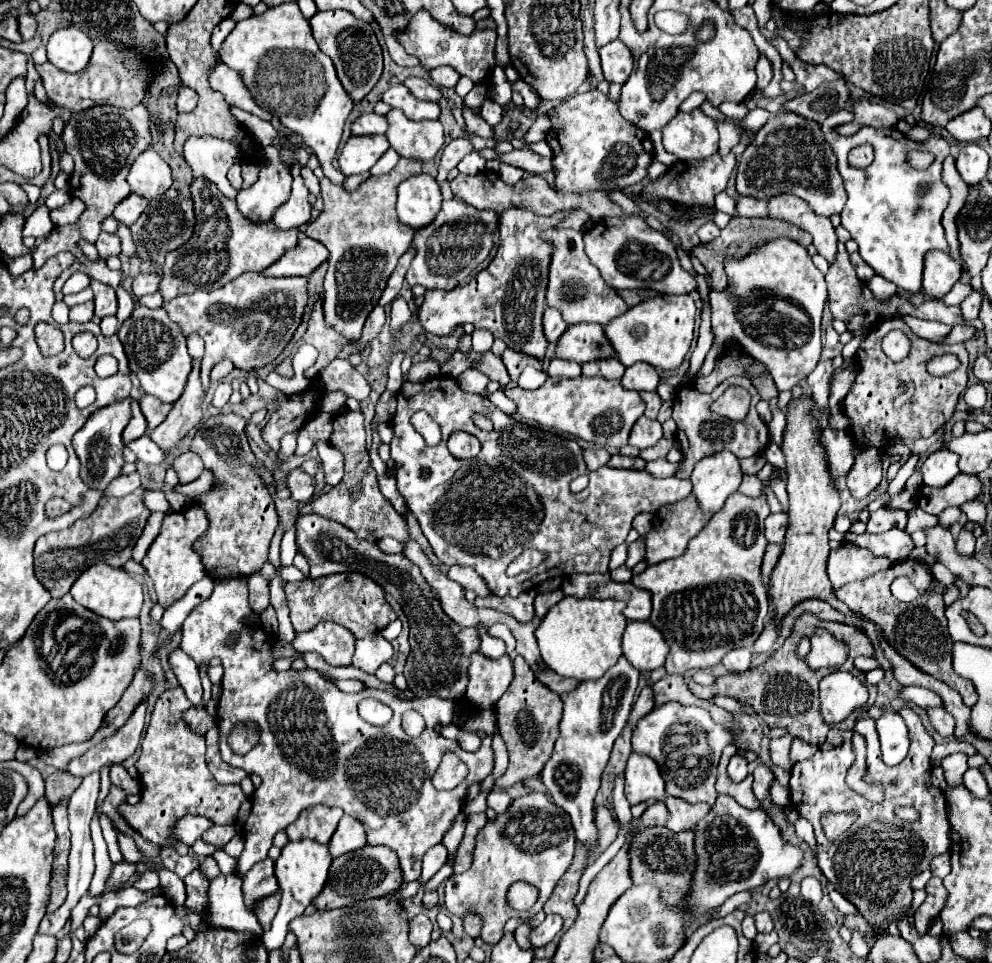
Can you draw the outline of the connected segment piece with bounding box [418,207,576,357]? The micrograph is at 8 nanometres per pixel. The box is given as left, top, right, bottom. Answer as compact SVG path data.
M506 209L500 215L500 247L492 263L462 287L454 287L452 291L428 289L424 293L424 303L418 309L418 321L422 329L438 337L448 337L458 327L472 323L476 329L490 329L494 337L504 339L504 343L512 349L532 353L534 357L544 357L548 339L542 329L542 313L552 261L552 245L544 241L542 233L546 229L556 229L560 221L574 211L576 209L556 211L546 221L538 223L530 209Z

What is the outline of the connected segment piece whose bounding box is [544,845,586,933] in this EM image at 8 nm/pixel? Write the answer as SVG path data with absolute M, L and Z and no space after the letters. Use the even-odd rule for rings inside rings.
M576 845L576 855L572 865L568 867L568 871L564 873L564 877L560 879L560 883L556 885L556 889L552 891L552 897L546 901L544 905L544 913L558 913L564 917L564 927L562 933L566 933L570 929L570 923L576 921L576 907L574 907L574 897L578 891L578 881L584 873L586 865L584 865L584 849L580 849L580 845Z

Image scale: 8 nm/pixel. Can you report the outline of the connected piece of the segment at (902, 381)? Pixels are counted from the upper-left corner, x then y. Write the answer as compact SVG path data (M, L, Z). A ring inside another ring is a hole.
M900 317L884 319L876 329L872 329L866 341L856 351L856 363L860 367L856 383L852 391L844 399L844 413L852 419L850 431L856 437L856 459L848 473L848 487L854 499L868 497L882 481L882 455L884 445L892 437L906 439L920 439L930 437L938 427L942 427L956 411L956 403L960 393L966 389L968 379L968 353L962 345L934 345L916 337ZM900 329L910 339L910 353L900 363L890 361L882 351L882 337L892 331ZM952 353L960 359L960 367L948 375L934 377L926 371L928 359L936 355Z

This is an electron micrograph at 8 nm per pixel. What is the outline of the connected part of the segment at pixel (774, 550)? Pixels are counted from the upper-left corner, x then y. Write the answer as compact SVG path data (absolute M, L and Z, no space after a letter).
M768 545L768 547L766 547L764 559L762 559L762 567L766 567L768 573L772 573L772 569L776 567L780 553L782 553L782 547L780 547L780 545Z

